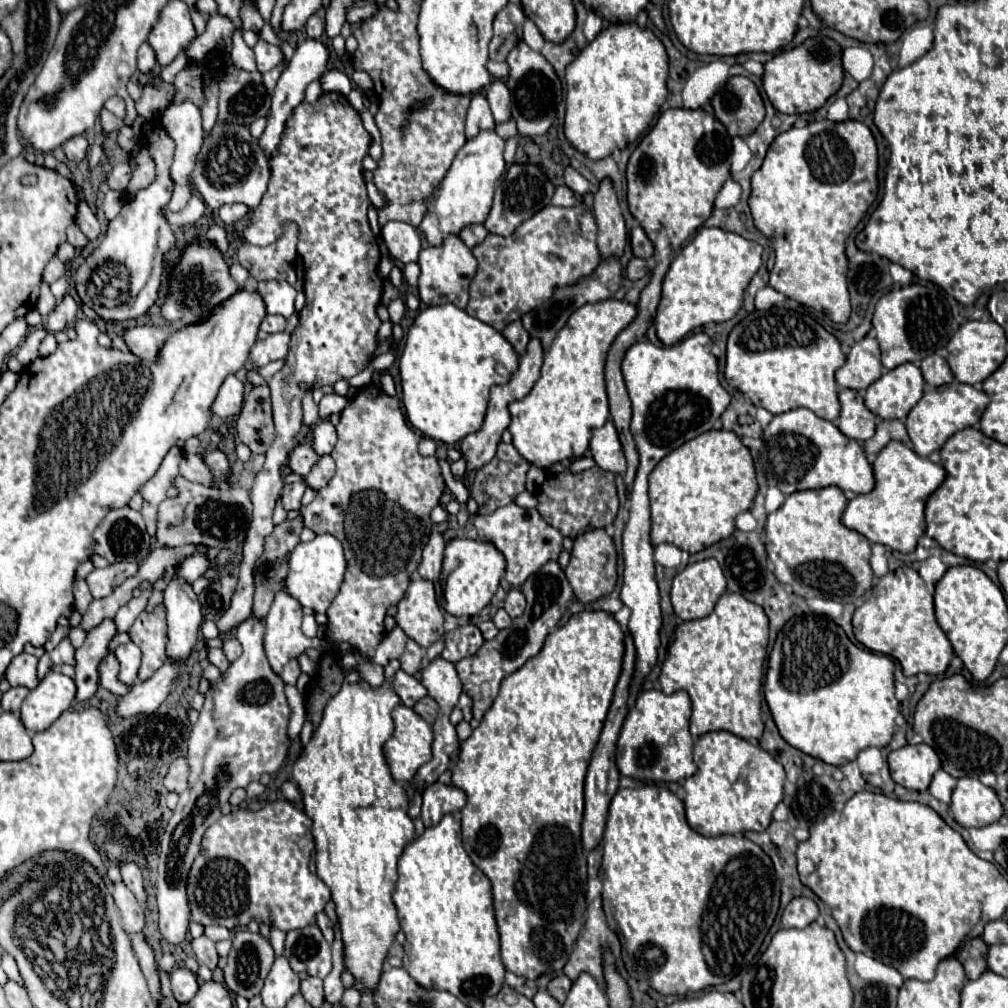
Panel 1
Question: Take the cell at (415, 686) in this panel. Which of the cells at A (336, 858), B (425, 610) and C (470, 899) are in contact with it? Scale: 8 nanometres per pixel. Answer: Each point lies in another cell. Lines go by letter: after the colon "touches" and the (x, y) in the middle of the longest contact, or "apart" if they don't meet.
A: touches (394, 688)
B: apart
C: apart

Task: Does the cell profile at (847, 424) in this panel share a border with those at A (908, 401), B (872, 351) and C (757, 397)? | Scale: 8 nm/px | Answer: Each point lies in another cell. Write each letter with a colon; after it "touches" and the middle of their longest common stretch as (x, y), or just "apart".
A: touches (867, 407)
B: touches (851, 388)
C: touches (839, 404)

